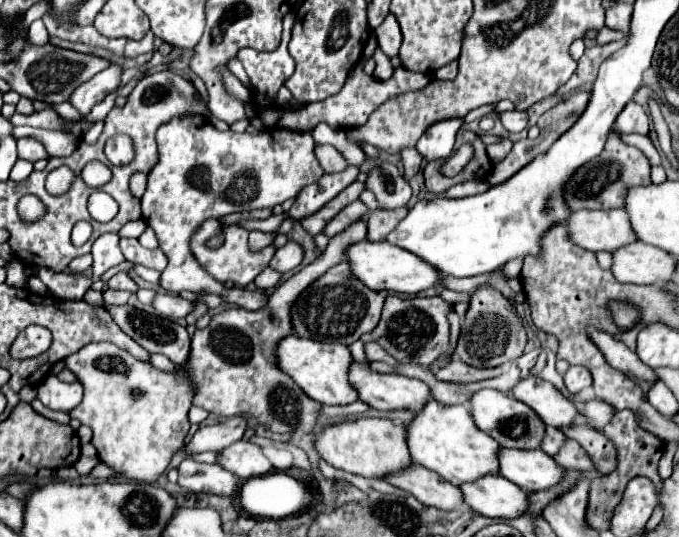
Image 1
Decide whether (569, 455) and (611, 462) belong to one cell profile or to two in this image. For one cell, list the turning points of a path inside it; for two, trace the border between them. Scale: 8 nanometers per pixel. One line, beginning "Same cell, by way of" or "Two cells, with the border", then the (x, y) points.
Two cells, with the border (568, 439), (578, 441), (583, 446), (583, 449), (590, 455), (590, 458), (593, 460), (595, 470)

